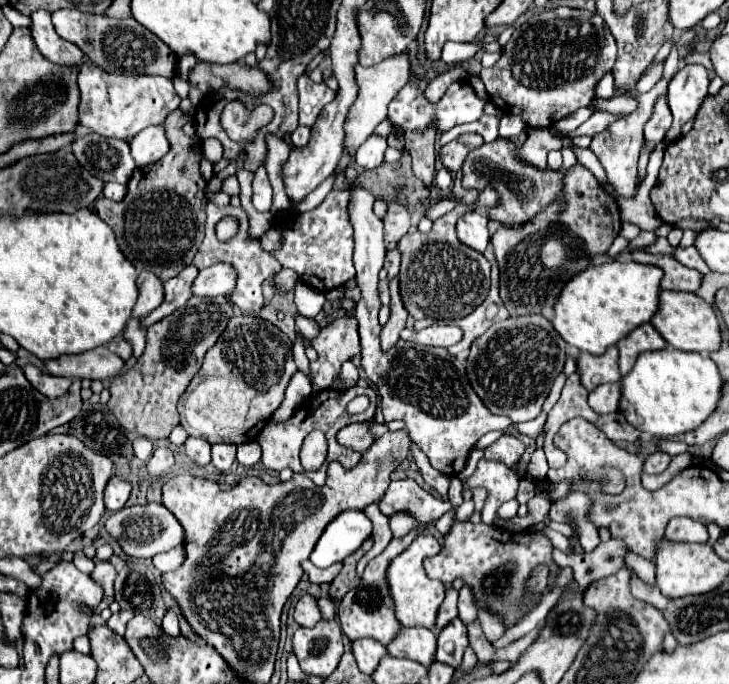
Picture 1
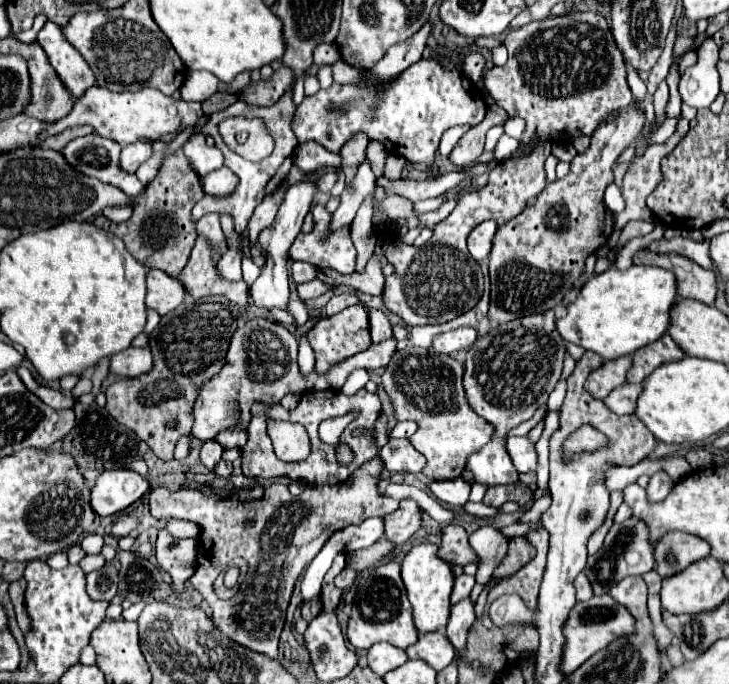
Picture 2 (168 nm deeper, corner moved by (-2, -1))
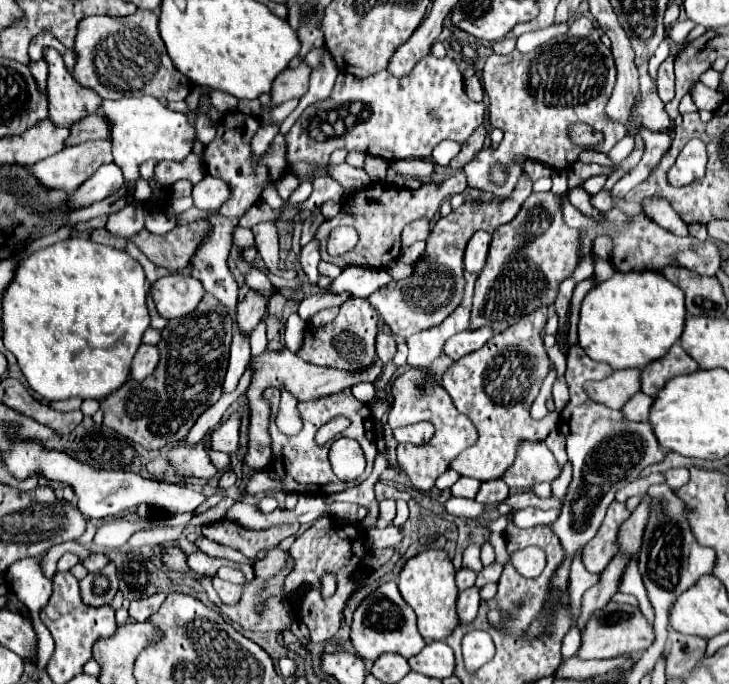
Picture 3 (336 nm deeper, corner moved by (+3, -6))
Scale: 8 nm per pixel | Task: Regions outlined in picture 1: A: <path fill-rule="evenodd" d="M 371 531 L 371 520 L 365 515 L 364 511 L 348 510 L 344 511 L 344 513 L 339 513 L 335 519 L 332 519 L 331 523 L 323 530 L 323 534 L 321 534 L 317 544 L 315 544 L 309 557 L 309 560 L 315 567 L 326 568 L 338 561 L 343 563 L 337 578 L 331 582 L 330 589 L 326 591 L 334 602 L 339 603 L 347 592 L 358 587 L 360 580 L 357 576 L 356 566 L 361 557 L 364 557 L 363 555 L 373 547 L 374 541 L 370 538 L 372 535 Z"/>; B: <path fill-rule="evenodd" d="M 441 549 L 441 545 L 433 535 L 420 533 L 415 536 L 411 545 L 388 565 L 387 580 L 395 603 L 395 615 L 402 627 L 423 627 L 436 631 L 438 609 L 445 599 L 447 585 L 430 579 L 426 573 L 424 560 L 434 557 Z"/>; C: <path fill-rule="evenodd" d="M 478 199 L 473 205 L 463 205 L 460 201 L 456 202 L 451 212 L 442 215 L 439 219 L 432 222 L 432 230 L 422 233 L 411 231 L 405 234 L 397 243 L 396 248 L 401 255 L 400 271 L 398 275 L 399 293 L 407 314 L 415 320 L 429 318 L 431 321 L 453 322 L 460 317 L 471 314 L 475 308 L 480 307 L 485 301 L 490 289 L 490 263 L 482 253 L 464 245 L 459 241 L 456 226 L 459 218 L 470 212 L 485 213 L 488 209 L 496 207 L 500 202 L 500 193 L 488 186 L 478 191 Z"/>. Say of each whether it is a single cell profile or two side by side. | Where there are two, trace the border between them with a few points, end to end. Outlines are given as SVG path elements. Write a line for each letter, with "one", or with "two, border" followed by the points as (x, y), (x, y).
A: two, border (369, 538), (355, 550), (342, 562)
B: one
C: one

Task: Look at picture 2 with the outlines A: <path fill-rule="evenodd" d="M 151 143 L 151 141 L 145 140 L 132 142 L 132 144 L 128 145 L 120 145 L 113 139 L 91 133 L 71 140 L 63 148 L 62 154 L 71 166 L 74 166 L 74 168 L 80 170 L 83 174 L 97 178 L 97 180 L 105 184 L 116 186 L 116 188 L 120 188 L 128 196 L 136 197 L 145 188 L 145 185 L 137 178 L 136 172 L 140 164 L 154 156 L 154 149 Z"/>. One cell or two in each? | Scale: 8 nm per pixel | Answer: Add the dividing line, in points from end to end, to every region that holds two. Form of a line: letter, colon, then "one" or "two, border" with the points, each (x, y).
A: two, border (122, 145), (119, 163), (124, 170), (135, 173)

